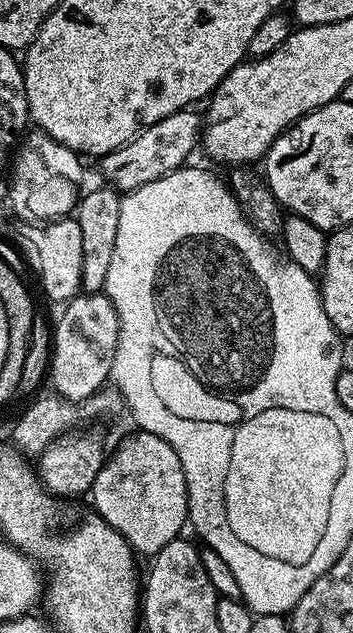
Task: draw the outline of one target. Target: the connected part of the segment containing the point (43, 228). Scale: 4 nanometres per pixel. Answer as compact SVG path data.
M63 218L49 222L26 222L22 227L21 251L34 272L38 271L38 284L50 300L65 302L79 295L84 270L84 238L77 219Z

